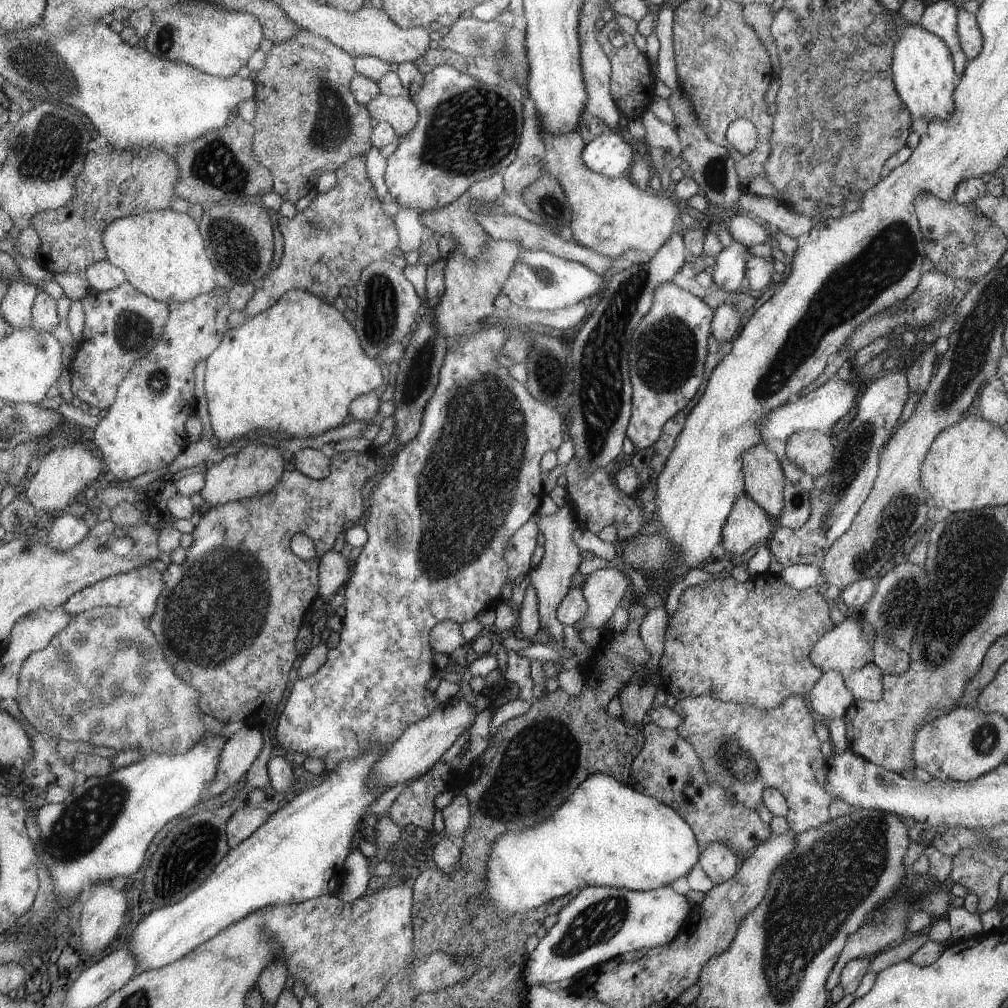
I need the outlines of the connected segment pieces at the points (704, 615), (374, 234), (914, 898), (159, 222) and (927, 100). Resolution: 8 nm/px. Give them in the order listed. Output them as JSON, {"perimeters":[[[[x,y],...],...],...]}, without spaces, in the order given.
{"perimeters":[[[[725,572],[709,581],[689,586],[683,590],[678,602],[677,610],[668,616],[665,624],[657,674],[666,694],[676,700],[702,695],[769,710],[791,694],[809,694],[822,677],[823,670],[811,662],[810,653],[814,644],[834,625],[829,620],[827,602],[823,600],[820,585],[795,590],[779,575],[766,573],[737,582]]],[[[351,156],[347,162],[335,168],[335,180],[337,184],[317,195],[309,202],[309,206],[295,216],[286,218],[279,215],[277,228],[283,236],[283,254],[281,261],[273,272],[269,272],[263,280],[263,286],[257,289],[251,300],[245,304],[243,312],[249,318],[270,308],[277,300],[290,289],[298,289],[309,292],[318,298],[323,298],[326,304],[331,305],[335,296],[339,294],[341,286],[355,286],[361,279],[363,268],[377,260],[391,260],[392,250],[398,246],[398,234],[394,223],[389,216],[383,214],[379,200],[375,198],[373,182],[367,175],[366,161],[364,156]]],[[[907,870],[901,880],[901,886],[891,894],[891,898],[887,898],[883,904],[877,906],[877,910],[873,910],[869,916],[865,916],[865,924],[847,936],[846,944],[843,944],[843,951],[839,952],[838,960],[835,962],[834,968],[831,968],[830,975],[827,976],[826,989],[835,988],[839,983],[839,974],[852,959],[878,954],[887,946],[902,940],[906,936],[906,922],[915,912],[927,912],[931,916],[937,916],[949,911],[953,898],[951,895],[953,885],[951,878],[937,882],[935,878],[929,876],[928,872],[913,874]]],[[[170,209],[153,210],[142,214],[125,216],[107,226],[103,236],[108,252],[108,261],[121,268],[126,274],[127,282],[138,292],[154,300],[169,302],[187,302],[199,294],[210,292],[213,286],[213,262],[203,252],[202,234],[197,230],[195,220],[185,214]]],[[[901,20],[901,36],[893,44],[891,50],[891,72],[894,76],[894,87],[898,97],[913,118],[937,118],[947,120],[954,108],[951,94],[955,89],[957,77],[953,70],[953,58],[950,50],[941,38],[935,36],[919,24],[911,24]]]]}

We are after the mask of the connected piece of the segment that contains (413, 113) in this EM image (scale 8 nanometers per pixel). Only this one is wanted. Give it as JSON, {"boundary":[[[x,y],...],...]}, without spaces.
{"boundary":[[[379,94],[365,106],[368,116],[384,121],[393,128],[396,136],[407,134],[417,122],[417,108],[409,96],[391,97]]]}

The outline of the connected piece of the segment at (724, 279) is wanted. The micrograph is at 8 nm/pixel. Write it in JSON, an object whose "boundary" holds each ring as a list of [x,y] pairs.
{"boundary":[[[733,240],[729,246],[722,248],[713,265],[713,282],[718,290],[734,294],[745,276],[749,246]]]}

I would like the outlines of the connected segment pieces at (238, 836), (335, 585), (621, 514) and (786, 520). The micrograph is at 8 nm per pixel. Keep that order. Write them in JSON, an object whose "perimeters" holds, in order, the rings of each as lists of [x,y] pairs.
{"perimeters":[[[[243,806],[231,814],[230,820],[227,820],[227,845],[234,848],[239,842],[248,838],[265,820],[269,814],[262,808]]],[[[327,550],[319,558],[319,596],[331,595],[341,587],[350,575],[345,552]]],[[[571,458],[564,470],[564,475],[567,478],[566,500],[569,506],[573,508],[573,513],[576,519],[577,527],[597,535],[601,528],[605,526],[615,526],[617,543],[625,538],[629,538],[631,534],[641,530],[641,526],[649,524],[649,520],[653,520],[655,524],[655,512],[645,514],[643,506],[637,506],[635,510],[635,500],[629,496],[623,496],[618,488],[613,486],[613,482],[609,480],[609,476],[603,472],[603,468],[599,468],[591,474],[583,474],[577,466],[577,460]]],[[[786,482],[782,492],[783,509],[776,520],[778,527],[799,529],[810,519],[810,496],[809,491],[805,490],[805,483]]]]}

